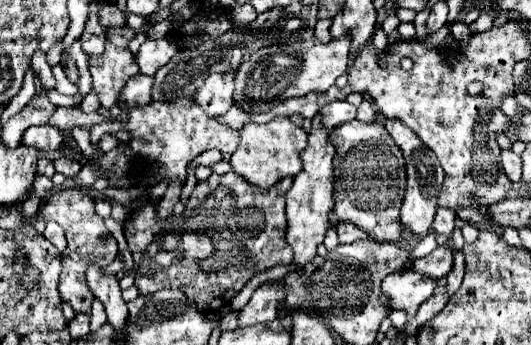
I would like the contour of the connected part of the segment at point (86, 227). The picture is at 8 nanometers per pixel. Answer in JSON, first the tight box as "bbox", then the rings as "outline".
{"bbox":[30,187,118,313],"outline":[[[76,187],[62,189],[58,193],[46,197],[40,211],[30,219],[32,225],[38,223],[38,221],[56,221],[60,227],[64,227],[68,247],[60,255],[60,261],[62,261],[60,299],[70,303],[74,311],[82,311],[82,313],[90,313],[90,305],[94,301],[94,295],[88,291],[88,285],[86,285],[88,265],[96,263],[96,265],[104,267],[104,265],[112,263],[112,259],[116,257],[116,251],[118,251],[116,239],[104,227],[104,221],[96,213],[94,205],[96,205],[96,197],[92,197],[90,193],[84,193],[82,189],[76,189]]]}

